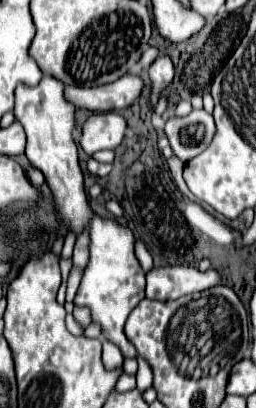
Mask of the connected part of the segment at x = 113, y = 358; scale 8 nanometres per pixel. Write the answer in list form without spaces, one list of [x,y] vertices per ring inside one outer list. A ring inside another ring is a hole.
[[[104,340],[102,344],[102,361],[106,369],[113,370],[122,366],[124,358],[117,346]]]

